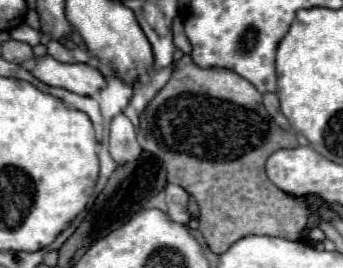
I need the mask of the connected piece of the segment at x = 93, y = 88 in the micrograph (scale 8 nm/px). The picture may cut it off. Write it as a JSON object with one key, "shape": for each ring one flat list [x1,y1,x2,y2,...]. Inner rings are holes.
{"shape":[[48,55,36,59,32,75,50,87,62,87,76,95,94,95,106,87,106,79,98,69,84,63,60,63]]}

